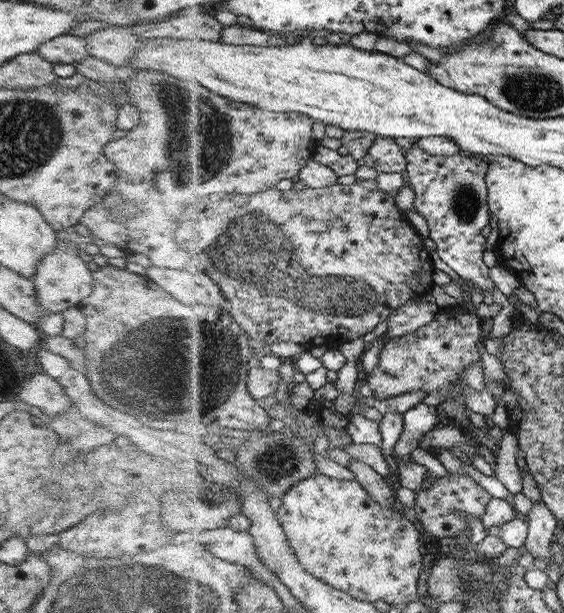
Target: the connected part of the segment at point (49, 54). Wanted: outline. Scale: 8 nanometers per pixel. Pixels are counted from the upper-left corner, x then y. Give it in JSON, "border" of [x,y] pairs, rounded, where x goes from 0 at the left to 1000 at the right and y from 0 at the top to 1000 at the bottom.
{"border":[[[119,54],[80,67],[66,85],[89,103],[108,101],[128,106],[158,91],[152,64]]]}

